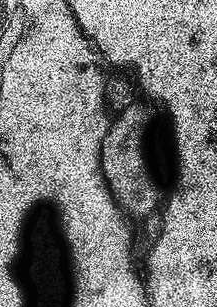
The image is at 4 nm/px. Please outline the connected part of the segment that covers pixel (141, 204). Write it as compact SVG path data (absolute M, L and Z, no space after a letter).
M126 105L125 109L110 121L109 131L107 136L103 136L101 145L101 171L105 182L113 194L113 199L130 219L147 217L163 202L163 190L161 194L161 186L153 175L152 164L149 163L149 125L152 124L153 118L149 115L148 105L137 105Z

